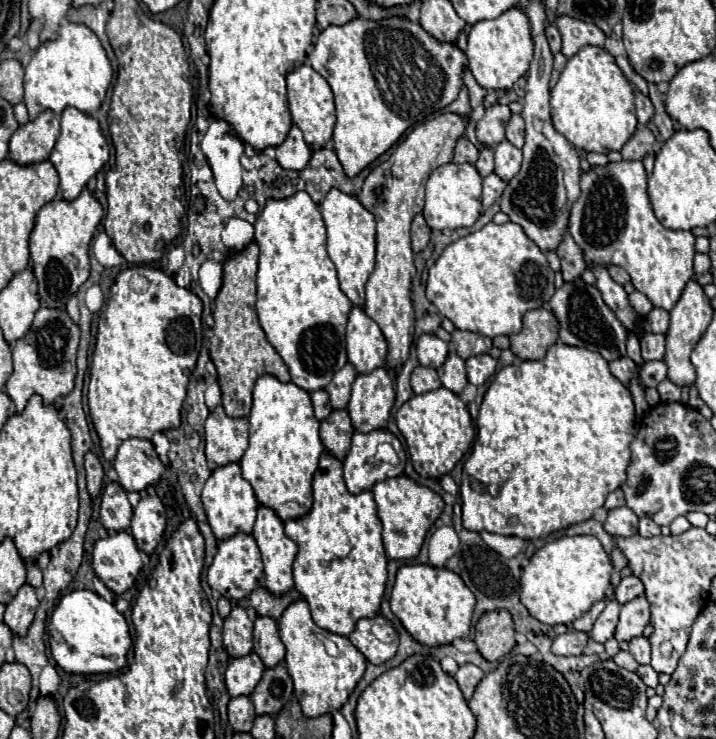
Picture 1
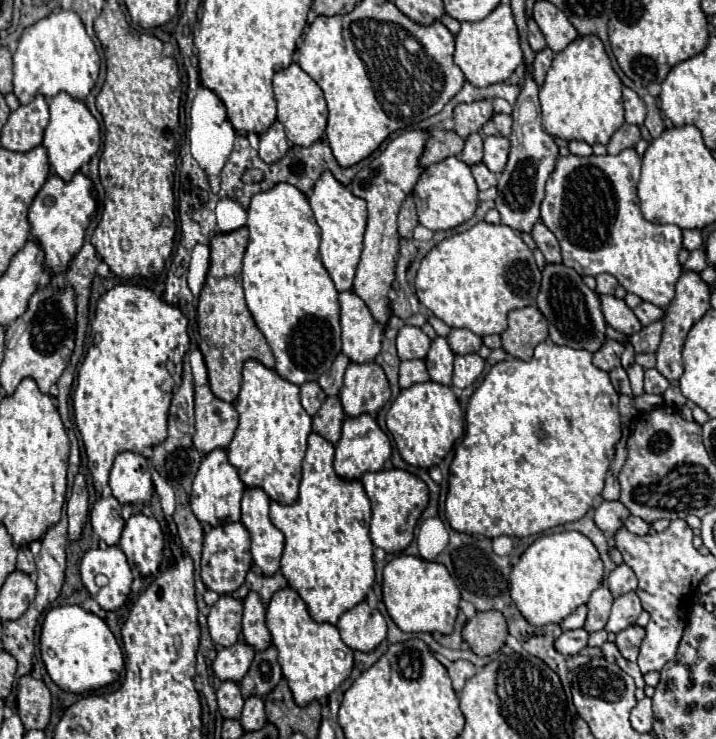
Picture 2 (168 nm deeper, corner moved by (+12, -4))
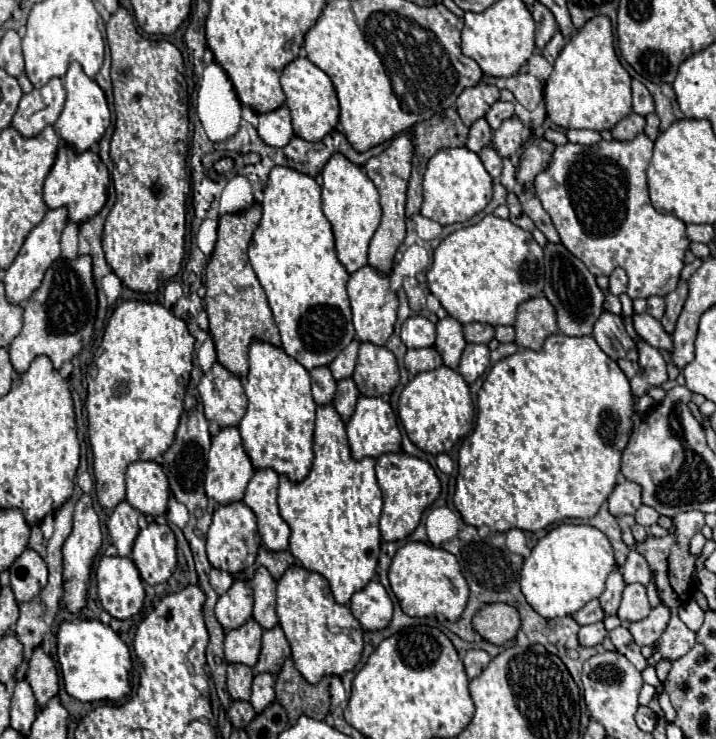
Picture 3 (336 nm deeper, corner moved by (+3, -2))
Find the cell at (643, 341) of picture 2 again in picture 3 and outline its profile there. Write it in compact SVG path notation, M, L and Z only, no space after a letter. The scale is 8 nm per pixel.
M681 280L681 282L679 282L679 286L677 286L671 294L667 294L667 296L665 296L667 310L665 310L663 318L661 318L661 324L663 324L665 332L669 332L669 334L673 332L675 322L677 322L677 318L679 318L679 312L681 312L681 308L683 308L685 298L687 298L687 282L685 282L685 280Z

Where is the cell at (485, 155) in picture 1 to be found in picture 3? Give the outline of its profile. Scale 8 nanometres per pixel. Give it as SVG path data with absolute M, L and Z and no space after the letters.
M481 118L481 120L477 120L477 122L471 126L471 130L469 130L467 148L469 148L471 152L479 154L481 148L487 148L487 146L491 144L491 136L493 136L493 132L491 132L487 120Z

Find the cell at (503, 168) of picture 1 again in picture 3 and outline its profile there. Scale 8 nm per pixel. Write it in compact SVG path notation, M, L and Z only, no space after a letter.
M517 116L505 120L499 130L493 132L493 148L501 158L511 158L523 144L523 124Z

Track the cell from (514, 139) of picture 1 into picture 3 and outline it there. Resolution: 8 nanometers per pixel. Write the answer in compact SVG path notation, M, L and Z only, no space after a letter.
M497 100L497 102L489 108L489 112L487 112L485 118L487 118L491 130L497 130L503 120L509 120L509 118L513 118L513 116L515 116L513 104L511 104L511 102L501 102L501 100Z

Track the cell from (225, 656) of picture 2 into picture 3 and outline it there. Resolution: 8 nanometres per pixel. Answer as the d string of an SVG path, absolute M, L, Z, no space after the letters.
M251 618L237 630L229 630L225 636L225 658L229 664L245 664L253 668L261 652L263 628Z

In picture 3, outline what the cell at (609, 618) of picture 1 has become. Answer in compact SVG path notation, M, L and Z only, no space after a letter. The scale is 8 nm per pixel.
M615 568L609 578L607 578L607 586L603 590L603 594L599 596L599 602L601 602L601 608L605 612L605 616L613 616L619 608L619 602L621 602L621 594L623 594L623 576L621 572Z

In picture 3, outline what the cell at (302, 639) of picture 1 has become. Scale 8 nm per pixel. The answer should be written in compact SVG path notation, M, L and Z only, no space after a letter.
M301 566L289 568L277 582L277 618L291 644L295 668L309 684L317 684L323 676L343 676L361 660L363 630L349 612L349 606L333 600L323 576Z

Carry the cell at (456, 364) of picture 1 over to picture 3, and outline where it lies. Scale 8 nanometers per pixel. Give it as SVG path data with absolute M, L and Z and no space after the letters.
M447 316L443 320L437 322L437 340L435 340L435 348L443 358L443 364L447 368L457 370L457 364L461 360L461 352L465 350L465 338L463 338L463 326Z

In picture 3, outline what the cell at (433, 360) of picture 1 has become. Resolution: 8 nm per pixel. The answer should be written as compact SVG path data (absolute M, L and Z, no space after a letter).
M409 316L401 328L403 344L411 348L431 348L435 344L435 324L425 316Z

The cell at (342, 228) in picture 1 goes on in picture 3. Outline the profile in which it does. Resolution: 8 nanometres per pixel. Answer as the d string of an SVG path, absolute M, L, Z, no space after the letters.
M333 154L331 160L325 164L323 172L323 214L333 226L335 234L335 250L339 262L345 266L349 274L357 272L367 264L367 248L369 240L375 234L381 222L381 206L379 206L379 192L373 182L367 178L361 166L351 164L341 154Z

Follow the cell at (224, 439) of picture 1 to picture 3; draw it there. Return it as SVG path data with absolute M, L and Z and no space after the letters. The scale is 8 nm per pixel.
M219 362L201 378L199 396L205 406L205 418L217 422L219 430L237 426L247 412L247 396L241 380L227 372Z

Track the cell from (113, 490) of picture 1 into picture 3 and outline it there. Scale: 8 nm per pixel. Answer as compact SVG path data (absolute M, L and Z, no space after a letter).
M119 502L111 512L109 512L109 534L113 538L113 544L119 550L119 556L129 556L131 548L133 548L133 540L139 532L137 526L137 518L139 518L139 510L135 510L129 502Z

